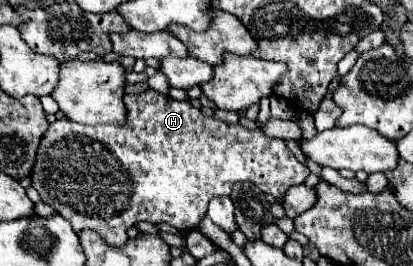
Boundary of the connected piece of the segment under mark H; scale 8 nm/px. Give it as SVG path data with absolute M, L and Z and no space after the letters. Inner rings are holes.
M146 89L144 93L138 93L138 95L124 95L124 103L126 103L126 123L124 125L78 125L74 121L68 121L68 119L60 119L60 121L54 121L46 135L42 137L42 143L38 147L38 155L36 155L36 163L32 167L32 173L30 173L30 181L32 181L32 187L38 191L40 199L48 205L52 205L52 209L62 215L66 221L70 221L70 225L74 227L74 231L82 231L82 229L94 229L98 231L108 245L114 245L114 247L122 247L126 241L128 241L128 235L126 235L126 229L130 225L134 225L136 221L150 221L150 223L160 223L160 221L166 221L170 223L172 227L180 229L180 231L192 231L198 227L200 219L206 215L206 207L210 203L212 197L220 197L220 195L230 195L232 191L232 185L238 183L238 181L250 181L254 185L258 185L260 191L264 193L270 193L274 195L276 199L284 197L284 193L292 187L292 185L300 185L304 183L304 179L310 175L310 169L306 165L302 165L294 153L286 147L286 143L282 139L268 139L266 135L262 135L260 129L244 129L240 123L236 125L228 125L224 121L220 121L218 117L206 117L200 109L196 109L190 101L176 101L172 97L166 97L154 89Z

